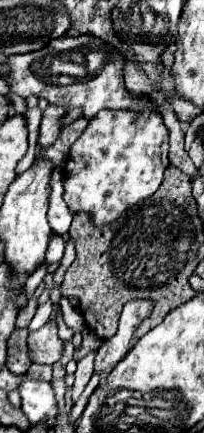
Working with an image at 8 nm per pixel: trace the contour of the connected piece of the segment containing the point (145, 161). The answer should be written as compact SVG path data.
M102 110L72 144L64 166L64 202L74 212L86 212L96 226L114 222L124 210L152 196L168 162L168 128L160 114Z

